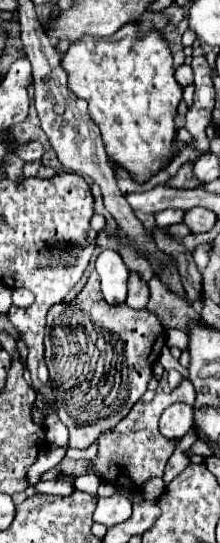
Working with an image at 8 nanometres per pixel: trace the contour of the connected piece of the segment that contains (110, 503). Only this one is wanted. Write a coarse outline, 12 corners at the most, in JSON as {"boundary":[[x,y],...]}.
{"boundary":[[100,497],[94,521],[106,527],[126,521],[132,505],[126,497]]}

